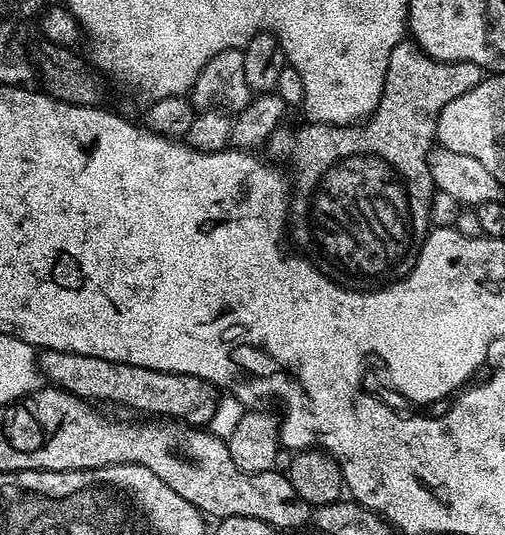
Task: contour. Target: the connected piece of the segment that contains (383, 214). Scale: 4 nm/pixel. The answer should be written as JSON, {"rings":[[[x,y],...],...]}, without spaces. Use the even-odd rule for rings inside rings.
{"rings":[[[404,41],[389,53],[387,80],[379,108],[366,121],[349,127],[331,127],[328,123],[311,121],[299,132],[290,131],[287,125],[278,126],[271,135],[269,148],[275,155],[284,155],[295,171],[291,235],[301,246],[298,248],[323,259],[339,259],[347,278],[344,280],[351,285],[383,285],[406,277],[433,223],[431,196],[436,189],[429,173],[427,154],[436,142],[437,117],[453,97],[461,97],[461,93],[476,87],[480,78],[481,68],[477,65],[437,63],[415,42]]]}

